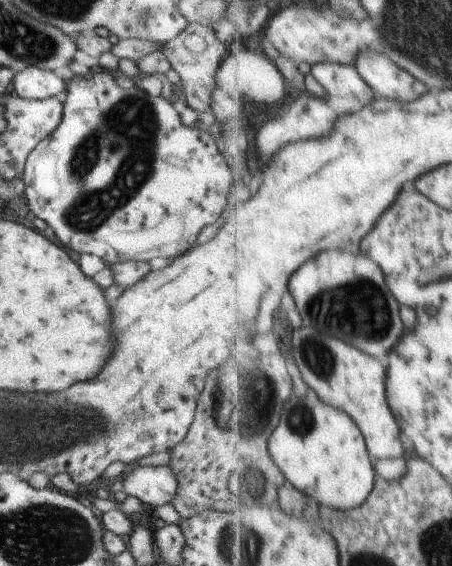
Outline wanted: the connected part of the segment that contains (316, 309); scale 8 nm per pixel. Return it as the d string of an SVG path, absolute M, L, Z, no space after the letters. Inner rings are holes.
M343 250L321 252L314 257L314 260L304 264L304 268L296 272L296 276L292 276L290 292L304 318L304 326L316 328L320 333L326 332L345 341L349 340L354 346L373 357L388 355L388 352L396 346L396 342L402 338L404 324L400 318L398 300L392 296L382 268L363 253L355 255Z

